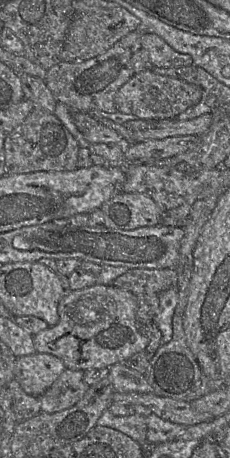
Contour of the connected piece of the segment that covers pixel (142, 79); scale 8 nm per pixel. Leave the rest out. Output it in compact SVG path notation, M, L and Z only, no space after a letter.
M152 68L134 74L116 93L117 111L134 115L142 120L175 119L179 114L196 105L202 96L201 87L183 80L158 75Z

